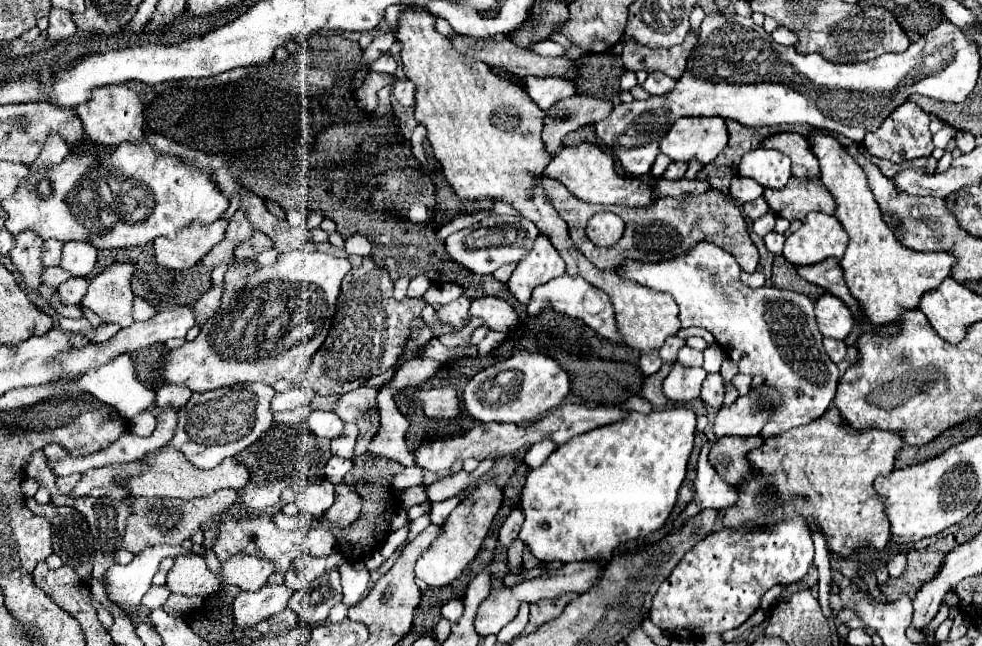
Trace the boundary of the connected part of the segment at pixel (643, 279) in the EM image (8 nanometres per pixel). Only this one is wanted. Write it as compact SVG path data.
M703 241L695 243L685 255L651 263L625 259L613 271L621 279L631 279L653 291L669 293L681 309L679 319L683 327L699 325L709 329L715 341L737 363L739 373L761 375L765 385L781 395L785 405L773 409L761 429L761 437L769 439L793 427L807 425L829 409L835 397L839 369L825 353L823 335L817 327L813 301L809 297L773 285L757 289L743 285L735 257Z

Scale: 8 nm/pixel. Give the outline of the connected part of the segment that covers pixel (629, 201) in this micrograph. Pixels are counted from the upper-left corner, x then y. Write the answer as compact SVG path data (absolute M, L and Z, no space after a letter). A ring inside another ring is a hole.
M583 141L579 145L563 145L559 153L555 153L549 165L545 167L543 177L559 179L575 197L589 203L603 203L603 205L615 203L615 205L629 205L629 207L645 207L653 201L651 191L649 191L651 183L641 183L637 179L627 179L627 177L617 175L611 155L591 141Z

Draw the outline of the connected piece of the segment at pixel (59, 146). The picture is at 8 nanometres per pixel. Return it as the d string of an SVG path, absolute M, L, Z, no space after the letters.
M49 135L45 141L45 147L35 163L31 163L31 169L41 169L53 163L61 163L61 159L69 153L69 147L63 143L59 135Z

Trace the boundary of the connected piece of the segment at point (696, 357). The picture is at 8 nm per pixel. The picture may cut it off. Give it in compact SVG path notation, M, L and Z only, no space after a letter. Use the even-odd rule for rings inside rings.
M685 345L685 347L681 347L681 351L677 355L677 361L685 363L689 367L701 367L703 365L703 353Z

